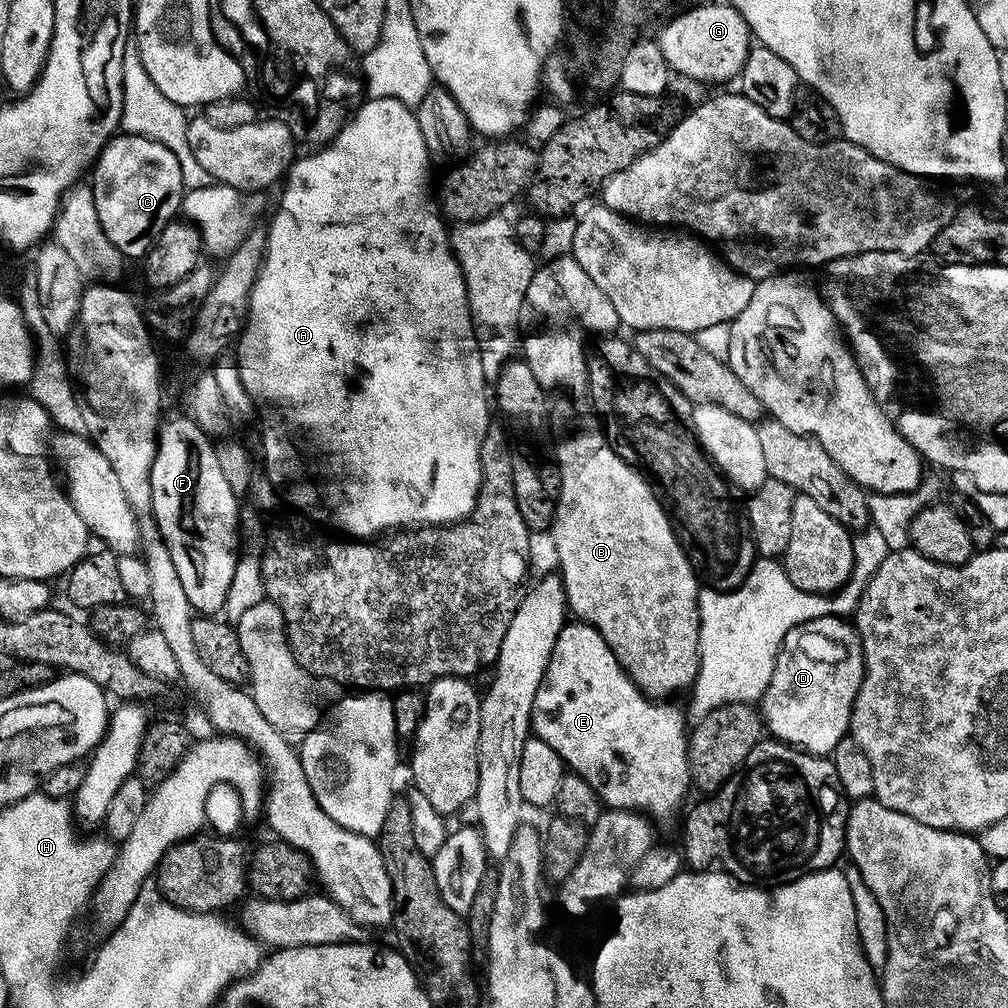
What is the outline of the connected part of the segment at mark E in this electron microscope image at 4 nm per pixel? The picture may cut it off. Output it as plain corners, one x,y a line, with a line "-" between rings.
568,622
565,623
554,642
552,657
549,658
548,665
545,668
543,684
537,690
537,696
534,698
530,728
535,739
546,742
546,746
553,748
575,775
580,776
586,782
590,782
590,786
598,794
601,805
607,806
609,809
622,808
639,812
653,821
659,822
659,820
670,819
679,810
680,803
684,800
684,795
687,794
688,788
690,789
690,777
688,774
688,738
690,732
686,727
685,709
681,705
679,708
678,705
672,703
676,702
665,702
660,698
645,696
638,685
624,673
624,668
614,658
610,646
606,646
602,634
598,634
596,628
591,628
591,626
583,622

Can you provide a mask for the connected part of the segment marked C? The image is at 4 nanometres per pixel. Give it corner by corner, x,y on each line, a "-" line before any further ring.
113,135
97,156
90,172
90,183
94,194
94,210
98,210
98,222
102,222
102,230
110,242
125,258
143,257
144,252
152,244
153,238
181,211
184,203
184,179
182,166
178,166
178,158
166,146
154,142
145,136

